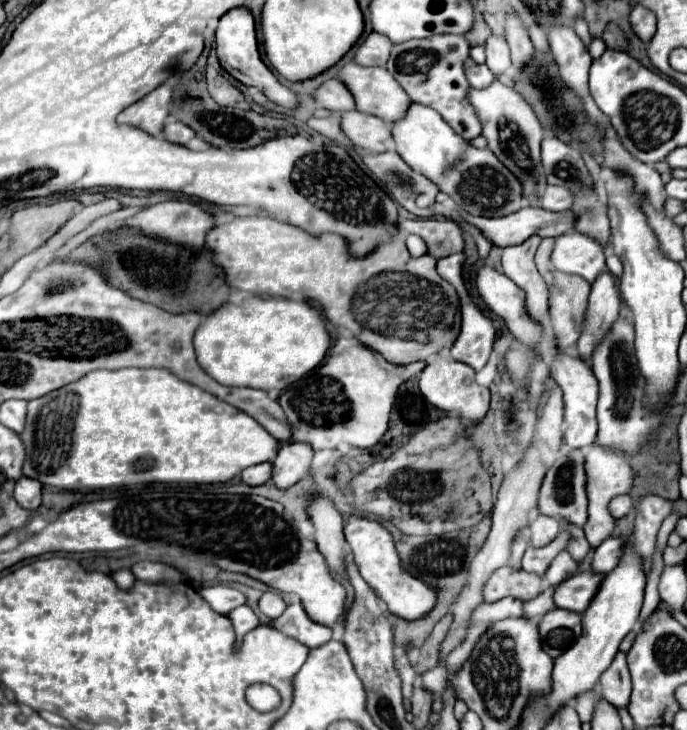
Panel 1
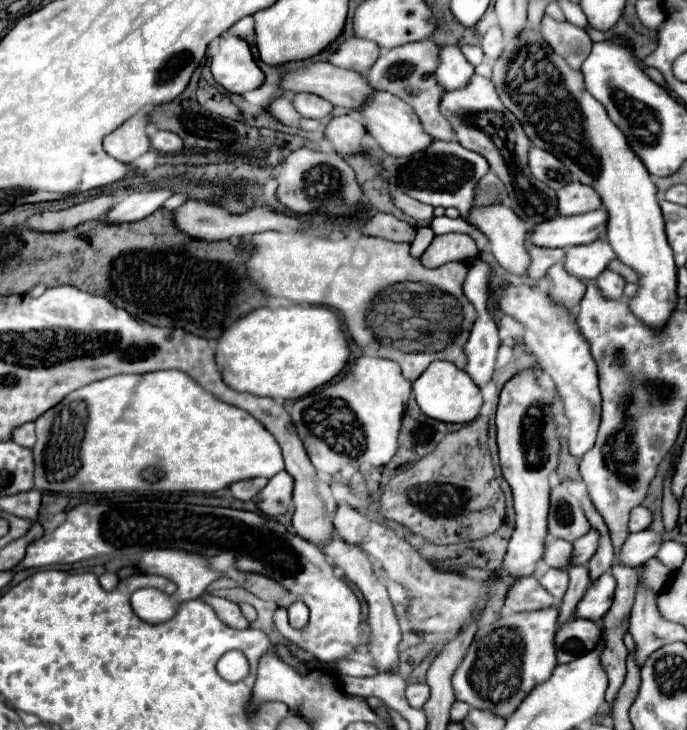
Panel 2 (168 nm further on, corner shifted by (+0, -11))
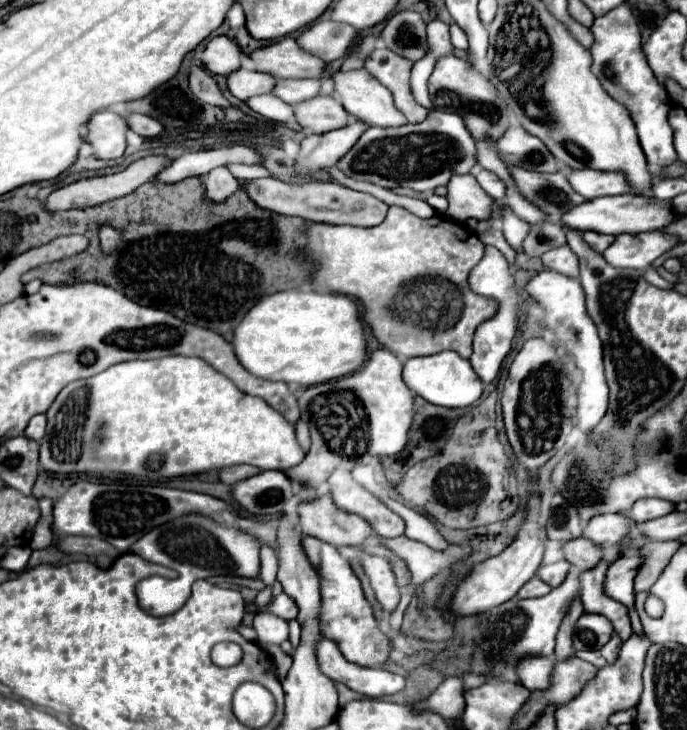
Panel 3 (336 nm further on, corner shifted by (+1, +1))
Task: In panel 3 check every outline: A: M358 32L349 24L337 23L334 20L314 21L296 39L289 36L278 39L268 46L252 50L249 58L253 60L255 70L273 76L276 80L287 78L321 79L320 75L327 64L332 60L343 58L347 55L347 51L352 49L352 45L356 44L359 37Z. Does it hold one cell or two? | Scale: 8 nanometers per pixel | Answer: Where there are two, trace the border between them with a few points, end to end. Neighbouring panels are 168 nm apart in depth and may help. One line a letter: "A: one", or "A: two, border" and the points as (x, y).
A: two, border (296, 39), (296, 43), (303, 50), (323, 59), (327, 63)

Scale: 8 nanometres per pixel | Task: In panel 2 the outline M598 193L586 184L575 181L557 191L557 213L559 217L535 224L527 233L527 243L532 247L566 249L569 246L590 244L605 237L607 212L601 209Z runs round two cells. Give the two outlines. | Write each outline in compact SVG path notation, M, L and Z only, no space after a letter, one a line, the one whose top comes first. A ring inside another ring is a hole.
M575 181L557 191L557 213L559 217L586 214L601 209L598 193L586 184Z
M603 209L551 218L531 226L527 233L527 243L543 249L566 249L569 246L590 244L605 237L606 223L607 212Z

